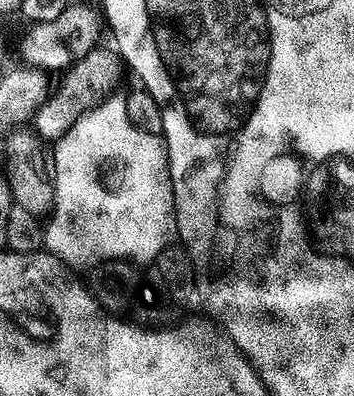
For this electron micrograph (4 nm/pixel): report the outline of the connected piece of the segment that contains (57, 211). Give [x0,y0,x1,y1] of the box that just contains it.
[44,93,173,267]

